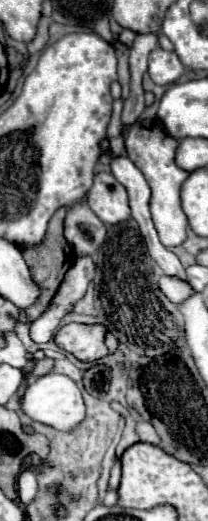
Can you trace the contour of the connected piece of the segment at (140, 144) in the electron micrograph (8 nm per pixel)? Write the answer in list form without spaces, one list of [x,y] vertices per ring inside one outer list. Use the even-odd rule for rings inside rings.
[[[154,121],[134,123],[126,137],[126,153],[128,153],[130,161],[142,171],[142,175],[146,177],[146,181],[152,189],[152,195],[150,195],[152,221],[158,231],[160,243],[168,249],[182,245],[186,241],[186,229],[188,229],[188,219],[180,207],[180,187],[186,181],[188,173],[182,171],[174,163],[176,147],[178,147],[178,141],[174,137],[166,135]]]

